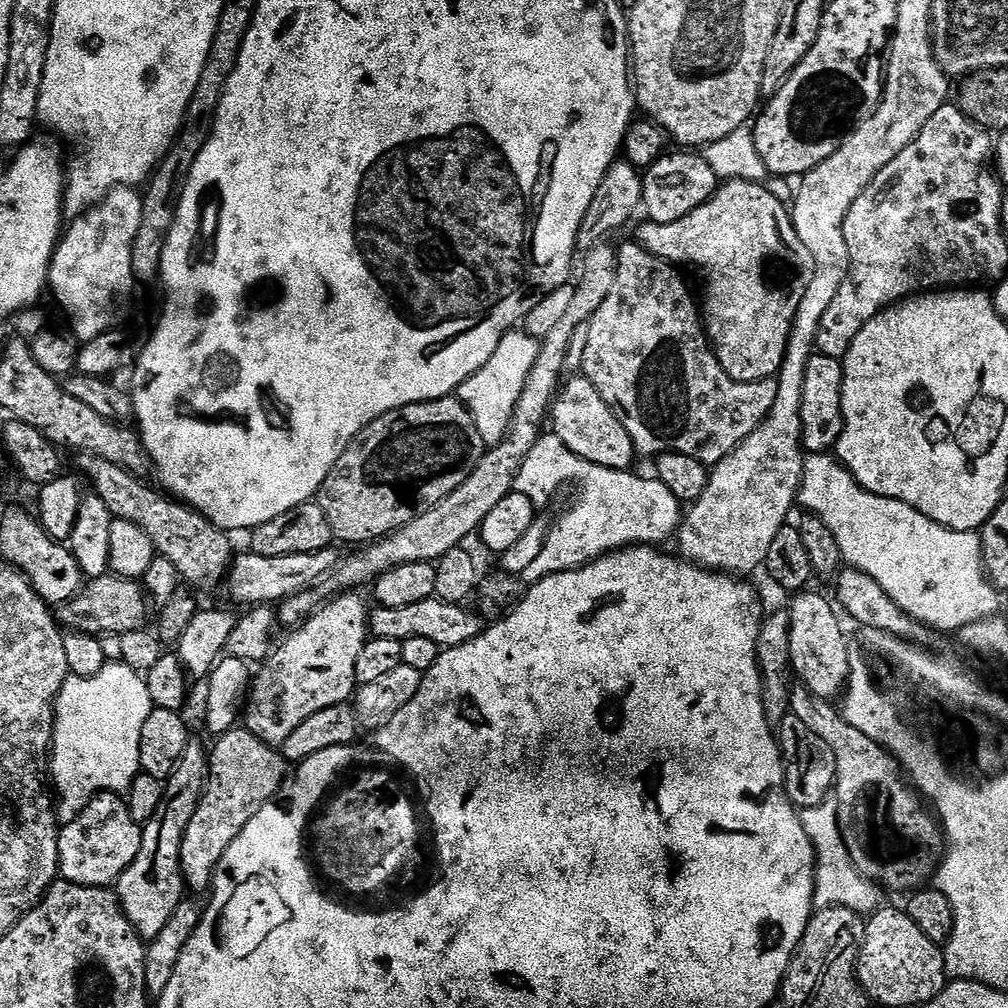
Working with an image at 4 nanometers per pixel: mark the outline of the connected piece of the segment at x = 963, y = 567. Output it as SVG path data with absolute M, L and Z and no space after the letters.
M812 454L805 459L798 504L804 512L813 512L830 526L834 538L838 538L845 565L870 574L870 578L874 578L874 582L878 582L878 586L882 586L882 590L886 590L886 594L890 594L890 598L894 598L894 602L898 602L898 606L919 624L937 633L956 634L961 628L982 622L1001 611L1002 596L984 572L982 546L976 532L950 530L926 518L926 514L914 510L914 506L906 502L866 491L835 455Z

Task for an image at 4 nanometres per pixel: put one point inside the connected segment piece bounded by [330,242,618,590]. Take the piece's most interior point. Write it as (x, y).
(444, 527)

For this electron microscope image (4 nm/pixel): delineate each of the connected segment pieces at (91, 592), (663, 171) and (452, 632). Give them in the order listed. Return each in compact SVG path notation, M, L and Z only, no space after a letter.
M109 574L97 580L88 580L80 593L70 598L70 602L55 609L54 615L61 629L99 638L125 636L139 628L148 628L148 608L150 601L141 581Z
M672 150L651 164L643 173L644 203L642 212L651 223L669 224L686 218L698 206L702 206L718 187L718 177L703 155L692 150Z
M435 598L414 602L410 606L376 606L369 611L368 626L372 636L394 638L402 641L406 638L430 638L443 650L462 646L470 642L482 631L482 620L475 611L464 604L451 604Z

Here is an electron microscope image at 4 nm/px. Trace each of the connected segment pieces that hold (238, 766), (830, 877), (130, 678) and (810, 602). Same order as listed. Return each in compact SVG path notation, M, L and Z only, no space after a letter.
M235 726L229 729L227 733L221 735L217 739L216 745L210 748L210 755L208 757L208 771L206 773L206 779L204 782L204 796L200 800L198 810L194 810L194 818L190 818L190 826L186 826L186 834L182 838L182 850L180 851L180 872L184 875L184 883L189 889L192 888L196 892L207 893L212 886L212 880L216 877L216 867L218 862L222 858L222 854L226 854L226 850L231 848L234 838L238 838L238 834L242 834L242 830L250 822L250 818L254 818L258 814L258 810L262 810L266 806L266 802L270 802L276 797L276 791L280 788L280 785L284 783L286 779L286 761L279 751L273 745L262 742L254 734L250 734L247 727Z
M835 803L819 804L800 812L800 821L816 852L816 908L832 908L835 904L861 914L871 914L881 907L882 889L856 869L844 845L840 824L836 820Z
M108 662L93 677L69 675L54 707L56 727L52 730L50 776L54 781L54 788L58 793L63 815L65 812L65 817L75 816L80 809L88 805L88 801L97 792L127 793L132 785L132 780L141 773L142 725L146 723L146 718L153 710L150 690L146 686L145 677L141 673L130 670L130 666L126 666L123 662Z
M812 591L795 593L791 597L792 608L787 609L790 617L792 670L795 679L803 687L809 688L822 698L835 701L847 689L854 657L848 653L848 636L840 625L841 617L838 615L837 605L829 597L828 601L826 597Z

